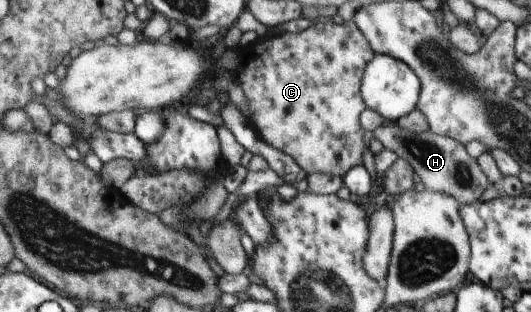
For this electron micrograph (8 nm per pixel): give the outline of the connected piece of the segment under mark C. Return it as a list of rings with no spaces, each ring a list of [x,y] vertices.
[[[351,20],[343,23],[318,21],[299,33],[271,34],[256,39],[239,52],[242,57],[236,79],[248,103],[248,121],[258,139],[288,155],[305,175],[322,173],[343,178],[349,170],[360,166],[362,155],[368,151],[362,141],[364,131],[360,124],[364,107],[367,107],[360,97],[363,70],[375,53]]]

